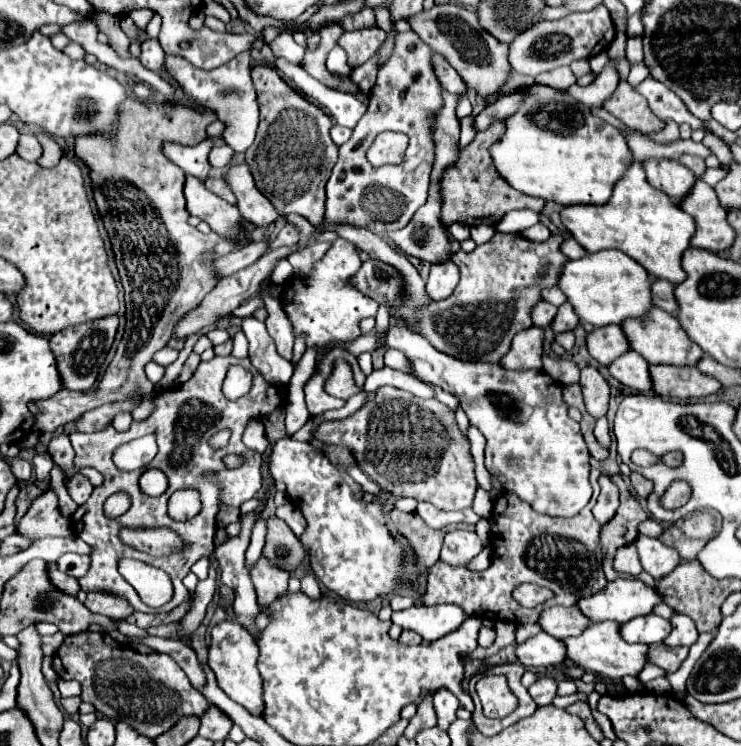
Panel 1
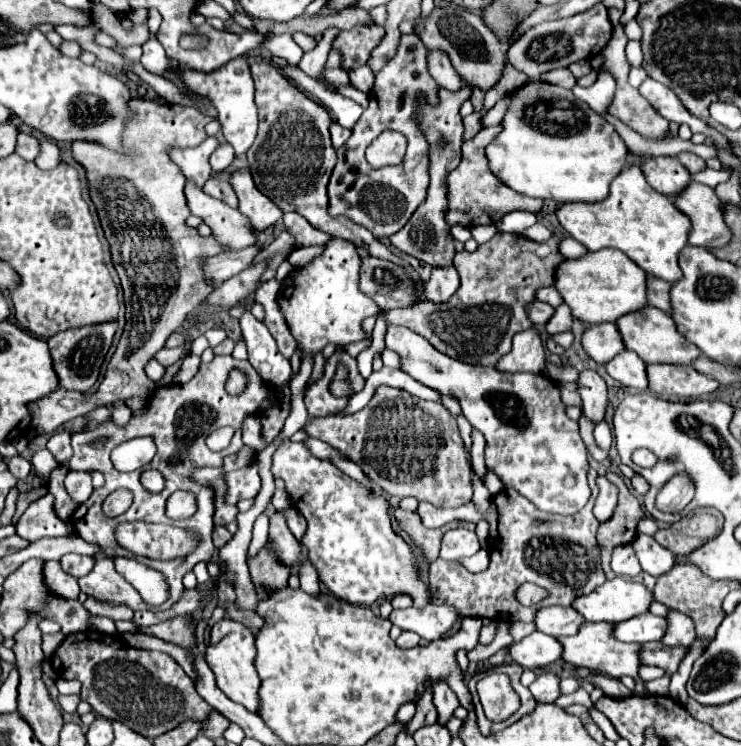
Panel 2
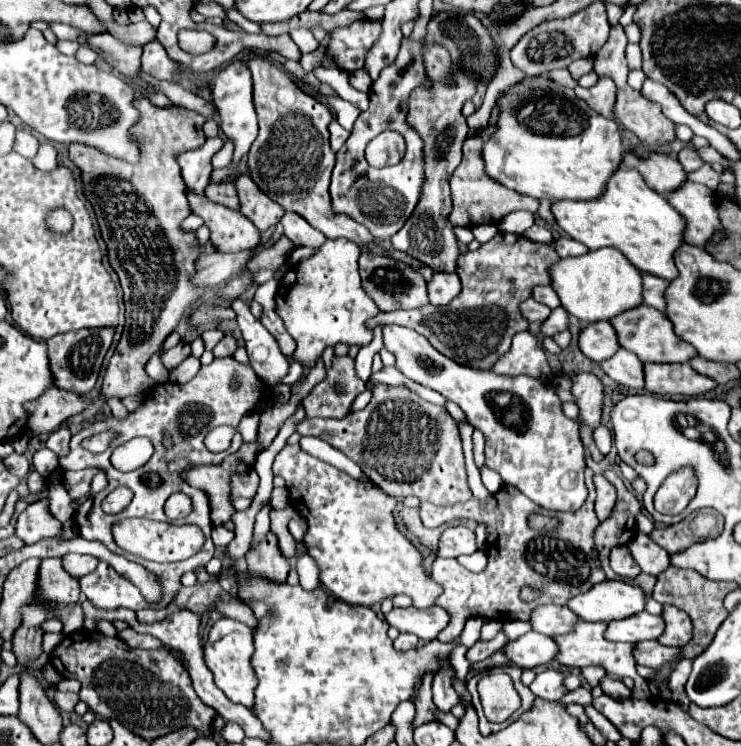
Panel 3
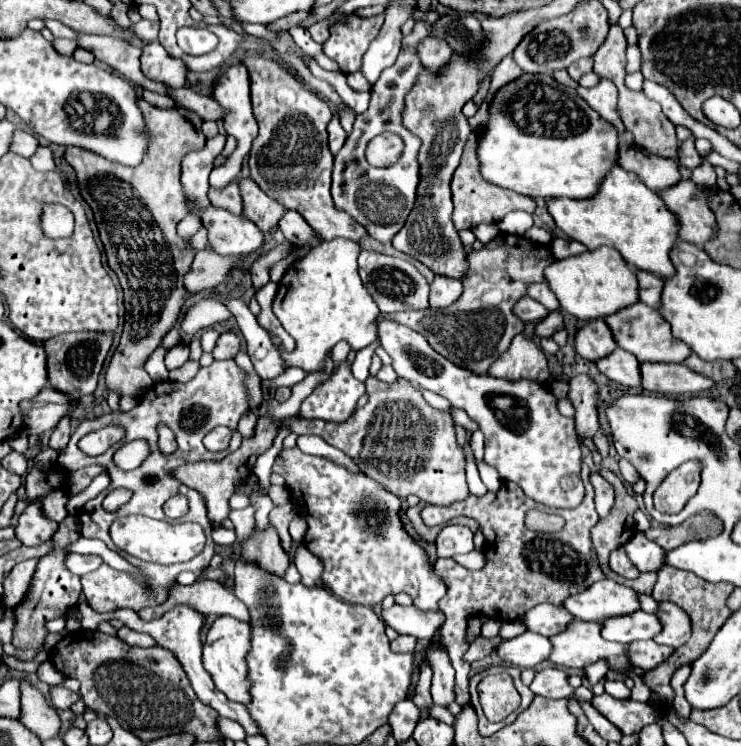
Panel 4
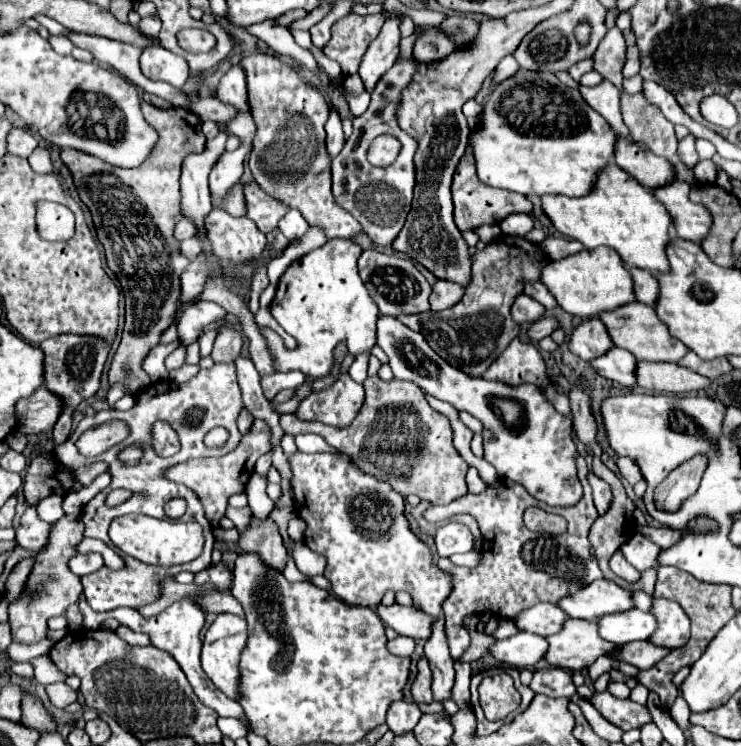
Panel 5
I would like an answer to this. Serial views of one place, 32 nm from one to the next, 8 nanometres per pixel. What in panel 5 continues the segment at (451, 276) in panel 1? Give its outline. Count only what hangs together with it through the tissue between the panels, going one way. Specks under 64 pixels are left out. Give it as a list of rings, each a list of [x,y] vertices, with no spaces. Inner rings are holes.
[[[436,278],[436,282],[432,284],[432,294],[430,294],[430,308],[434,312],[440,312],[444,308],[450,308],[454,302],[458,302],[462,298],[464,288],[456,282],[450,280],[440,280]]]

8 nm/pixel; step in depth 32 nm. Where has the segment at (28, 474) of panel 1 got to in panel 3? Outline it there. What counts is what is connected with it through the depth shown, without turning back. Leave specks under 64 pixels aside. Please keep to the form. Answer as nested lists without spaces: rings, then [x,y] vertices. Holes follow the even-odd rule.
[[[12,454],[12,456],[8,456],[8,458],[4,458],[4,464],[6,464],[6,468],[10,468],[10,472],[12,474],[16,474],[18,478],[26,478],[28,476],[28,472],[30,472],[30,462],[22,456],[22,454]]]

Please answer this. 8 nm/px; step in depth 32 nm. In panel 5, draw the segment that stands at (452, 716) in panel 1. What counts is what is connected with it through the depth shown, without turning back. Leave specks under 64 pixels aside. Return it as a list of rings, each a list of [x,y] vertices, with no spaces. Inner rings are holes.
[[[294,452],[288,458],[294,490],[296,514],[306,522],[304,544],[326,558],[324,578],[330,580],[332,592],[346,604],[374,608],[388,590],[408,592],[418,610],[438,616],[434,632],[424,646],[432,670],[432,696],[436,702],[452,698],[454,666],[446,648],[442,600],[450,594],[452,578],[432,562],[430,548],[420,542],[404,518],[404,496],[394,492],[386,482],[362,472],[356,464],[344,462],[330,454]]]

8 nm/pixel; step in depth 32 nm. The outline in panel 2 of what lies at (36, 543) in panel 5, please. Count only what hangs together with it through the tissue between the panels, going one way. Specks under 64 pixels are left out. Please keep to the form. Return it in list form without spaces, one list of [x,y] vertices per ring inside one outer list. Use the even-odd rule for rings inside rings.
[[[48,492],[46,496],[34,500],[20,516],[16,534],[26,538],[28,542],[36,542],[44,536],[68,536],[70,528],[64,520],[58,518],[54,510],[54,496]]]

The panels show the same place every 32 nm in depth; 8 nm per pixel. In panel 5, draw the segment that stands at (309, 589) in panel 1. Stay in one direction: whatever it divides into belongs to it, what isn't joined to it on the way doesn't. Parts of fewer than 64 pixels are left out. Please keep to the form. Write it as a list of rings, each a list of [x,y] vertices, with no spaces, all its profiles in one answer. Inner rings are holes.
[[[296,542],[292,548],[292,558],[298,566],[298,570],[304,574],[304,580],[310,582],[314,576],[324,572],[324,556],[318,556],[316,552],[310,552],[304,542]]]

